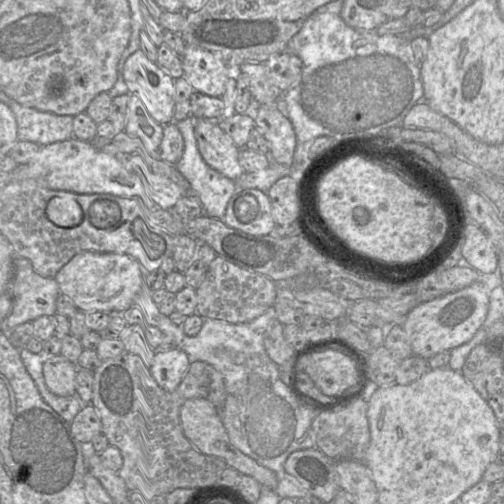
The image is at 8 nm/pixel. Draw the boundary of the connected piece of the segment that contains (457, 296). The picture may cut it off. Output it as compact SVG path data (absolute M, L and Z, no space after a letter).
M480 282L415 307L401 322L413 355L429 359L468 342L482 326L489 308L488 289Z

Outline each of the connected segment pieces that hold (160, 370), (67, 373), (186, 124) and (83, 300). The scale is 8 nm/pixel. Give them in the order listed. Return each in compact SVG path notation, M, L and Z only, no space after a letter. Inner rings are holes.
M174 348L156 353L149 369L161 388L173 391L183 380L190 364L187 354L183 350Z
M62 355L47 358L43 363L43 376L48 390L57 396L75 394L78 367Z
M191 115L176 123L184 139L184 151L180 160L175 164L177 170L189 182L191 190L199 198L203 214L212 218L222 219L227 204L236 193L235 181L225 177L216 170L209 167L199 153L195 137L195 118Z
M84 251L75 255L54 276L61 295L69 297L84 313L108 312L123 314L133 305L142 288L140 263L135 258L118 253Z

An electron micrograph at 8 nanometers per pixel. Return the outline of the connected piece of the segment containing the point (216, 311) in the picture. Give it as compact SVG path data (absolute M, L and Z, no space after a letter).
M218 255L211 262L202 283L196 288L195 313L204 319L220 319L230 323L248 322L274 305L278 288L279 284L269 277L245 270Z

